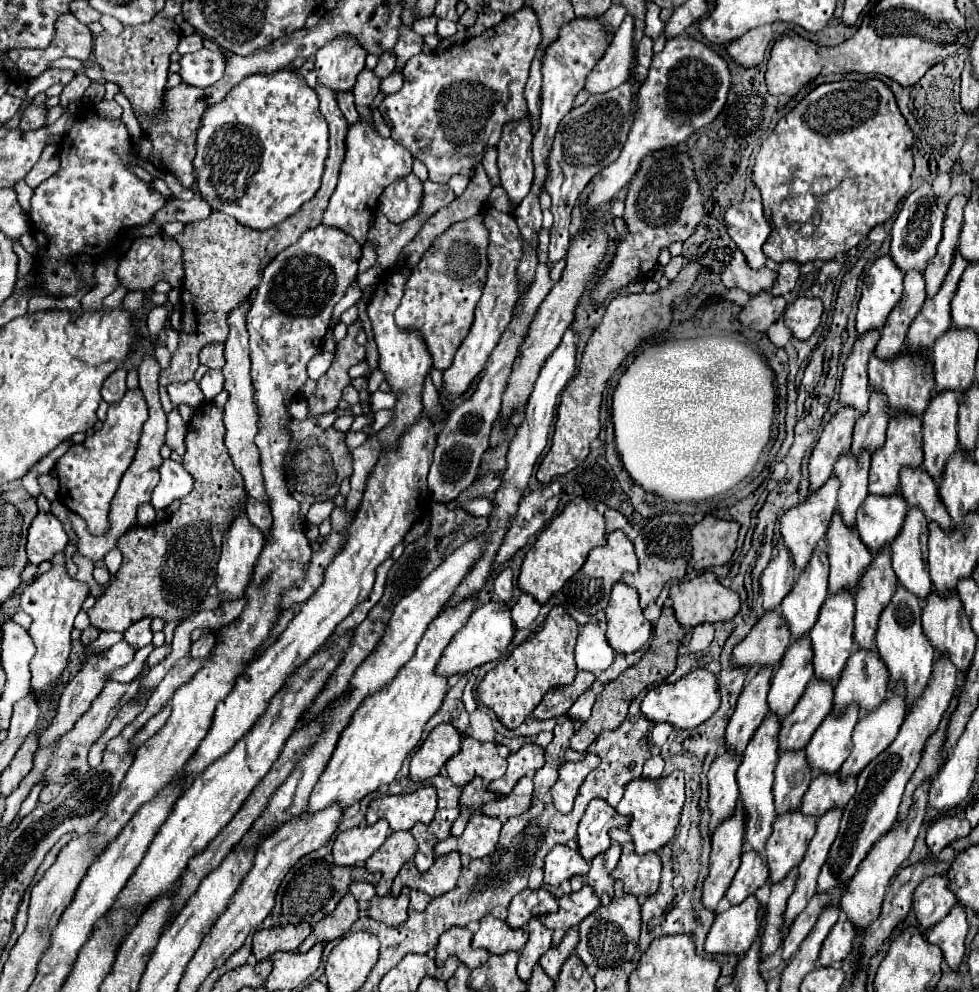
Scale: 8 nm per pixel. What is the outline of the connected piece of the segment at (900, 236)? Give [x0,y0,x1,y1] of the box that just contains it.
[890,182,944,272]

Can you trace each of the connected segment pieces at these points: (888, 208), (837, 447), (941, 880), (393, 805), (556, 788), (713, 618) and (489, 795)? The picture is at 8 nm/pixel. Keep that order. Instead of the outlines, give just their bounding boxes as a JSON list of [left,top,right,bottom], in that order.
[[752,78,912,264],[810,406,856,490],[912,876,956,928],[366,786,436,830],[550,754,600,814],[670,572,740,628],[452,778,498,836]]

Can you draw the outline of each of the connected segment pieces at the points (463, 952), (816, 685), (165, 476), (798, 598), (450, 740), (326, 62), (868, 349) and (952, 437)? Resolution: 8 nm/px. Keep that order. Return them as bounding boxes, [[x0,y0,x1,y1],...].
[[436,928,490,968],[780,680,834,750],[150,458,194,510],[780,540,828,638],[410,724,460,782],[314,36,364,94],[840,330,880,412],[922,390,958,480]]

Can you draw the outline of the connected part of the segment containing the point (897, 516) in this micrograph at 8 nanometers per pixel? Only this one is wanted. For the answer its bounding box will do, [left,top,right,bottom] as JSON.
[856,492,908,552]

